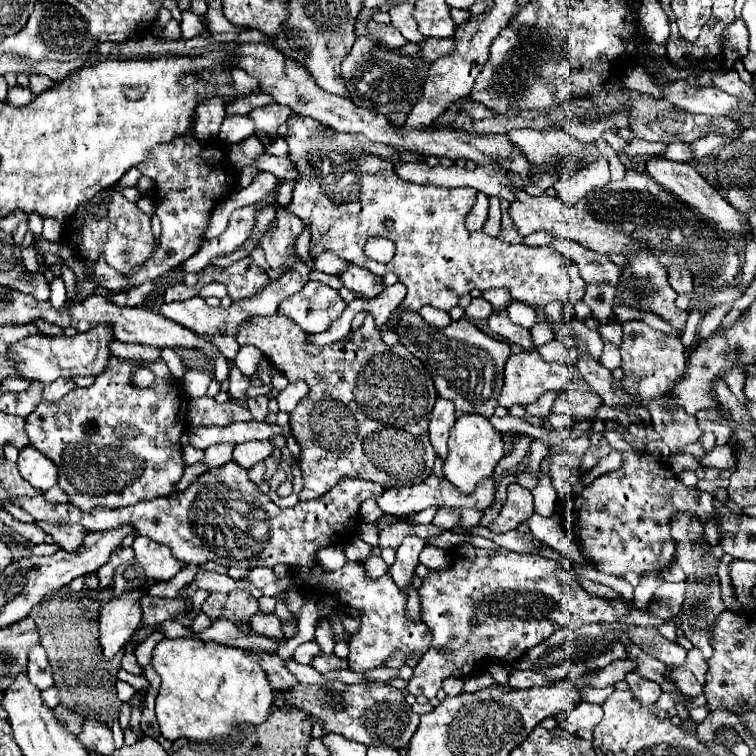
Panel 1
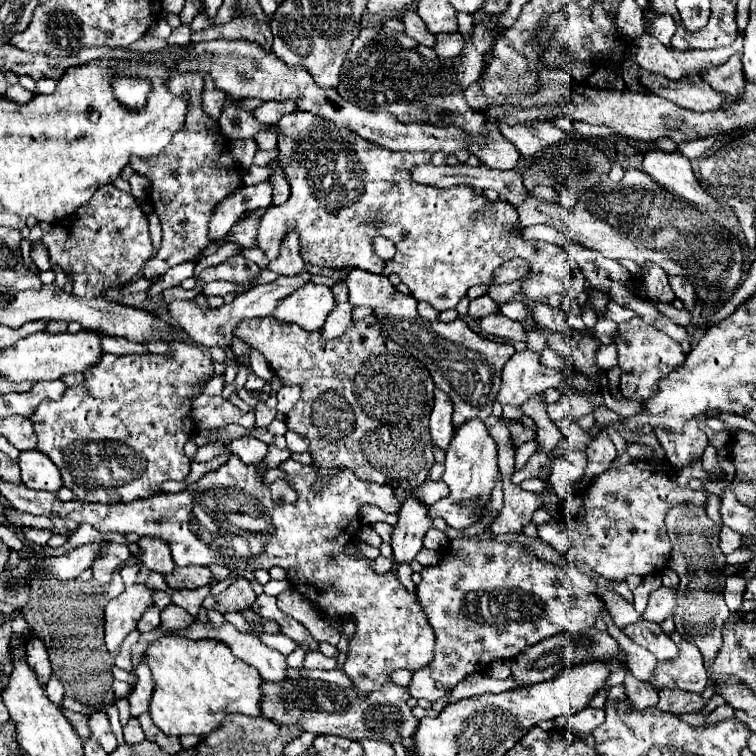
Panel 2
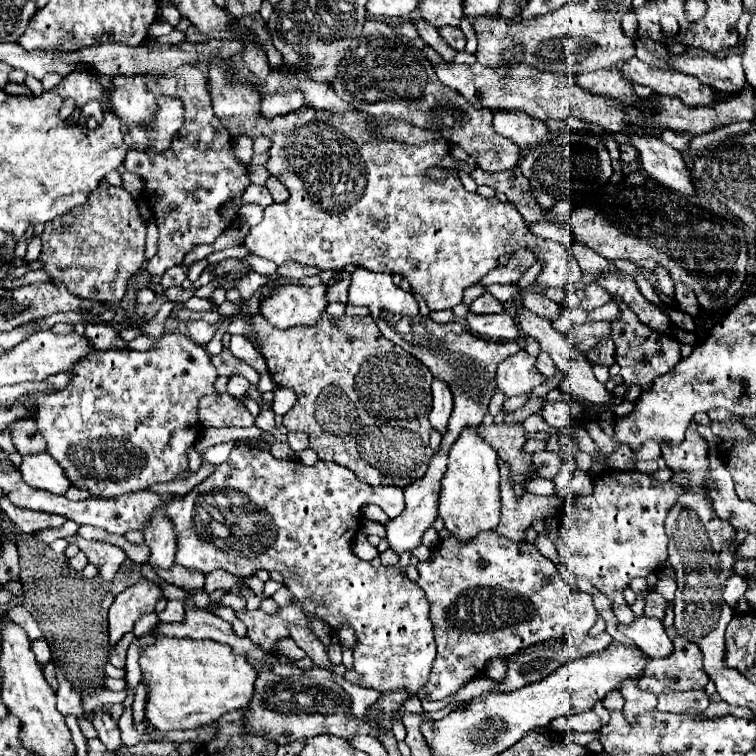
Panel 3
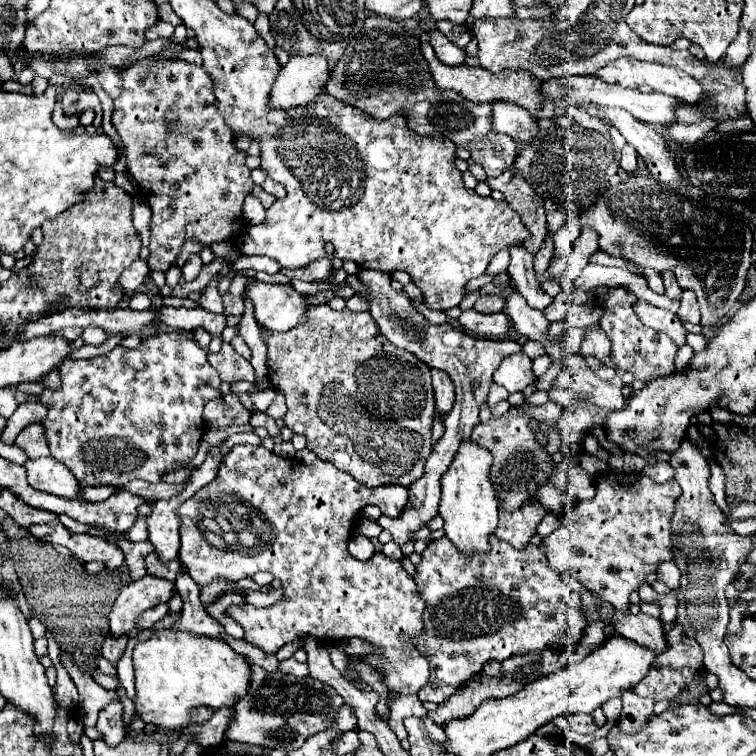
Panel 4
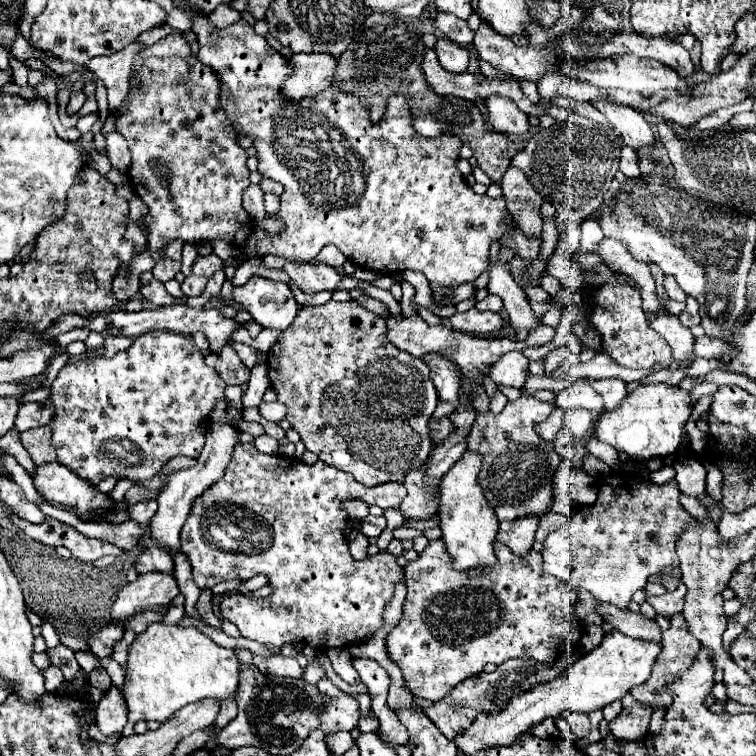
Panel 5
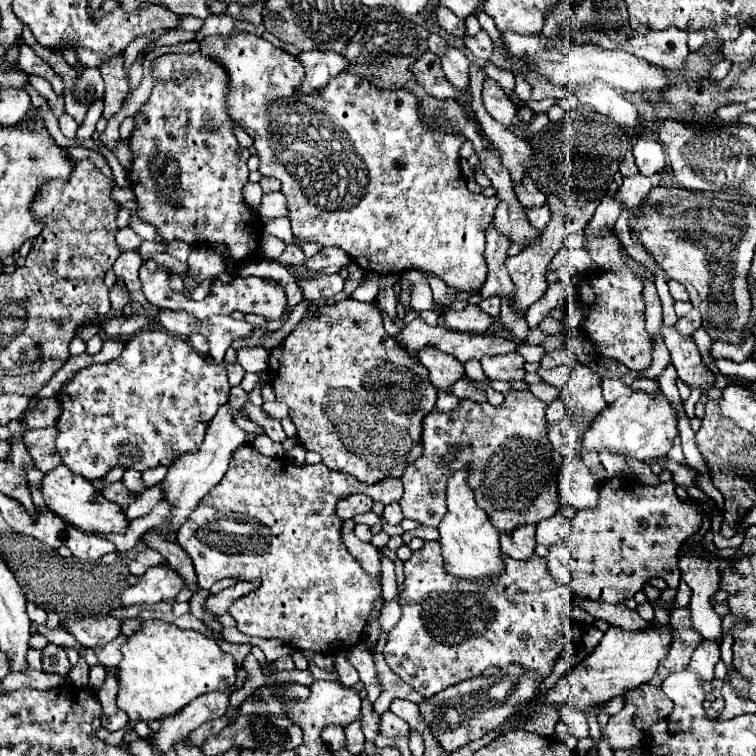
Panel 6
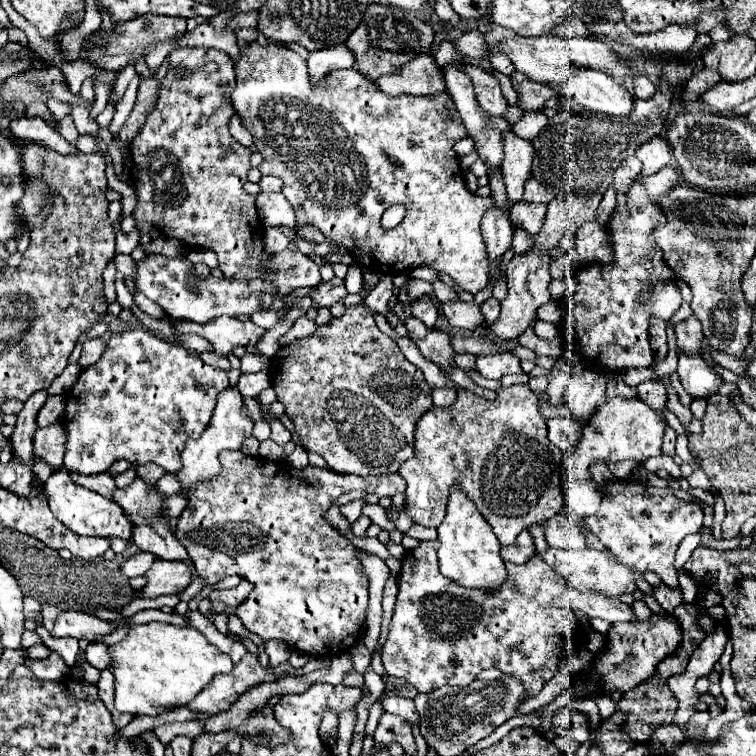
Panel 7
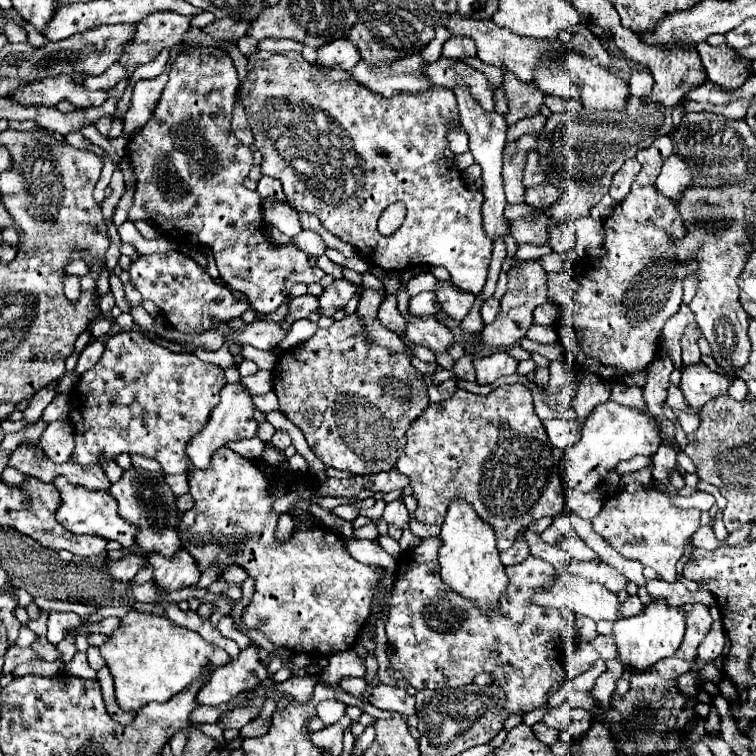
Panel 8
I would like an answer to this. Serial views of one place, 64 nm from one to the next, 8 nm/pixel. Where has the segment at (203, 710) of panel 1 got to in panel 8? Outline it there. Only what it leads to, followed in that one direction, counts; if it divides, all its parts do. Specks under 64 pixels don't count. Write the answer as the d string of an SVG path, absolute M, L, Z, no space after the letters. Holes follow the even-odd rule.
M142 612L126 614L122 626L100 646L100 654L112 672L116 702L126 712L138 712L148 702L168 702L192 682L200 682L204 670L214 672L218 666L226 666L232 660L222 648L206 642L198 632L182 628L166 616Z

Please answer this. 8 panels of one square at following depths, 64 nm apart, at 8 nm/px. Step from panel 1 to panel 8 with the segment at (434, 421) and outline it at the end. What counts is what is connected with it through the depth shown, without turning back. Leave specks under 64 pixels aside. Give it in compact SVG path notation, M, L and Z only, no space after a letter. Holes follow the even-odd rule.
M410 316L406 338L412 344L430 348L434 354L448 352L448 348L456 342L452 332L444 324L440 324L436 318L414 318L414 316Z

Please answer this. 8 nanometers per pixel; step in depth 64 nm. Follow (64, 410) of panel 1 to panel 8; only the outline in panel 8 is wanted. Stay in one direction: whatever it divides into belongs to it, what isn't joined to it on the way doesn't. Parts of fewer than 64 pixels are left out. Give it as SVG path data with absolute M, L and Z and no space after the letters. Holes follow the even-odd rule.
M138 330L118 332L108 338L98 364L84 372L72 390L70 422L74 426L74 452L68 462L88 468L102 466L102 460L114 460L120 454L138 454L158 460L166 474L184 474L188 468L184 444L208 424L208 416L218 404L218 392L224 384L224 370L214 364L204 364L196 354L168 350Z

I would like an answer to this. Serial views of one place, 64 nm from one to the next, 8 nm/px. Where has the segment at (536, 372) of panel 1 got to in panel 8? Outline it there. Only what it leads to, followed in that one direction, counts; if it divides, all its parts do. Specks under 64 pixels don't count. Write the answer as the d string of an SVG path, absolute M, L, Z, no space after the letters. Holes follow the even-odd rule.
M494 352L490 356L474 358L474 368L478 384L492 384L500 376L514 374L518 370L518 360L512 360L508 352Z

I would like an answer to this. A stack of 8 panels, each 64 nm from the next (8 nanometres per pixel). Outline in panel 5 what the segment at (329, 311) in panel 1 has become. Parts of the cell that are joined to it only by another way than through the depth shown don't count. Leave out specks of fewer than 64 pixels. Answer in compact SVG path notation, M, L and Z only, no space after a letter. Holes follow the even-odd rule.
M252 276L244 286L232 288L232 294L234 300L240 302L264 328L286 330L300 310L288 284L262 276Z

